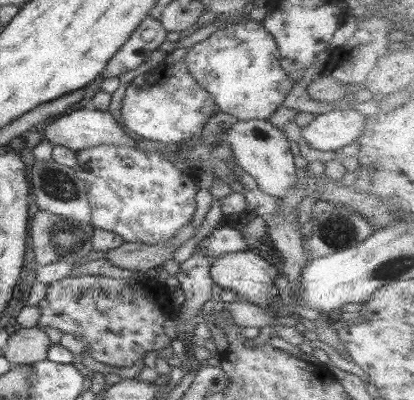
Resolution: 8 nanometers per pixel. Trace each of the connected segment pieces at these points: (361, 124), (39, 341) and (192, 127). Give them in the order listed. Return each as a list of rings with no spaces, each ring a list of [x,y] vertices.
[[[335,108],[332,111],[316,115],[316,118],[303,127],[304,140],[324,152],[350,146],[364,132],[367,117],[355,108]]]
[[[37,327],[11,330],[3,356],[12,365],[32,365],[46,360],[51,346],[50,338]]]
[[[184,59],[175,64],[161,62],[129,82],[119,120],[125,135],[175,145],[190,140],[191,136],[204,134],[204,124],[217,112],[215,105],[215,98],[194,80]]]

